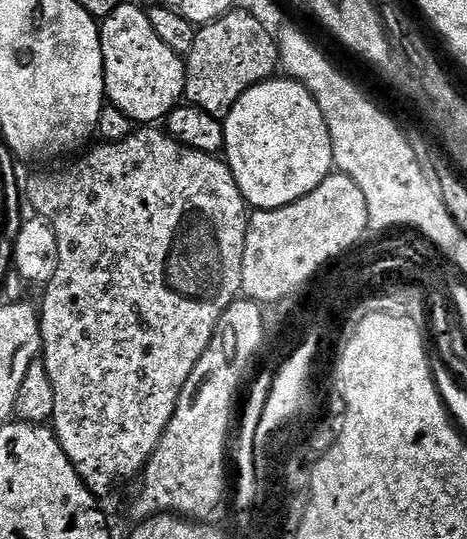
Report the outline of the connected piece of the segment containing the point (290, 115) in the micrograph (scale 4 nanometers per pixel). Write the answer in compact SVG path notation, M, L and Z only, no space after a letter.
M274 76L258 82L222 120L222 153L243 201L252 211L280 210L301 200L336 169L323 113L300 82Z

